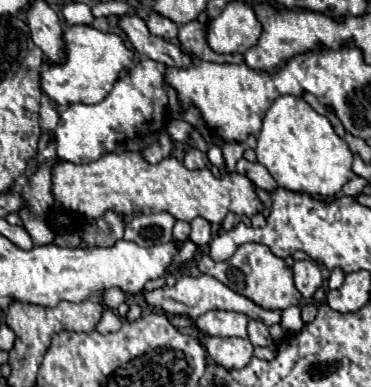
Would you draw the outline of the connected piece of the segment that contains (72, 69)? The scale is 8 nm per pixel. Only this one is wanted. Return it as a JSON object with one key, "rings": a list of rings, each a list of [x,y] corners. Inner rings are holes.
{"rings":[[[70,26],[64,32],[66,40],[66,62],[48,64],[40,74],[42,90],[58,104],[98,104],[112,90],[120,72],[132,64],[134,52],[124,44],[118,34],[100,32],[92,26]]]}

